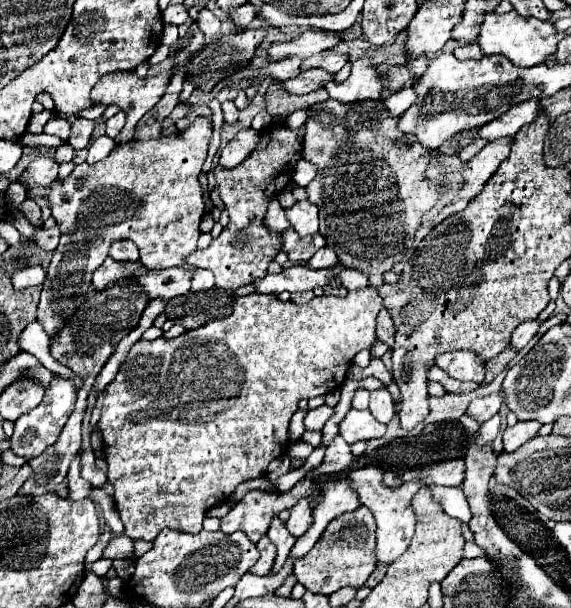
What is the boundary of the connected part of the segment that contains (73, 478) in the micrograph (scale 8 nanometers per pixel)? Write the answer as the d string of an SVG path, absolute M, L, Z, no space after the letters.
M79 452L73 456L71 464L69 464L69 474L67 474L67 482L69 482L69 498L73 500L83 500L87 496L87 484L81 478L81 462L79 462Z

